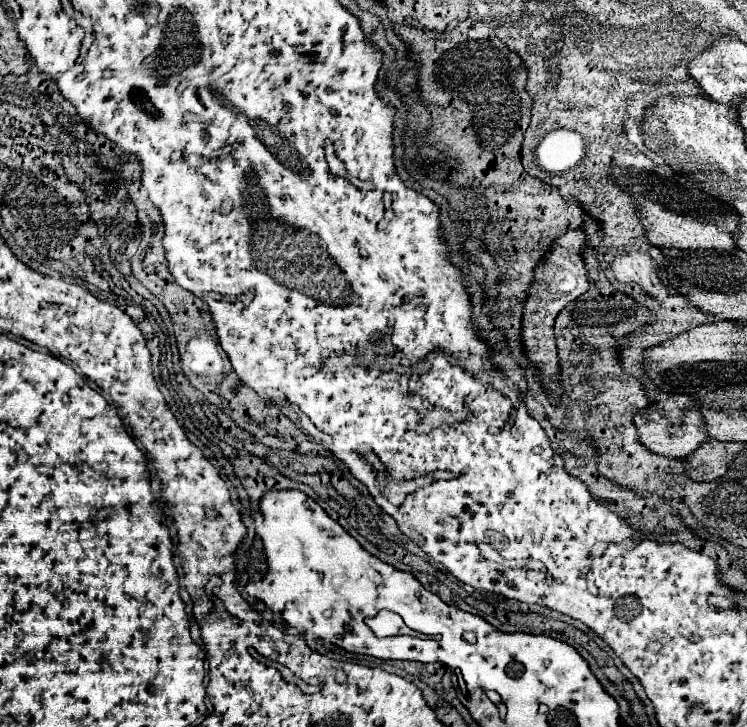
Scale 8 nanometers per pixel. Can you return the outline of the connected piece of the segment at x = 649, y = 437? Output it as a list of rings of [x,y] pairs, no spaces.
[[[674,394],[664,402],[650,404],[648,408],[640,410],[634,416],[634,424],[638,426],[638,436],[648,450],[664,456],[674,456],[674,458],[688,456],[708,438],[708,428],[702,416],[700,402],[690,398],[688,394]]]

